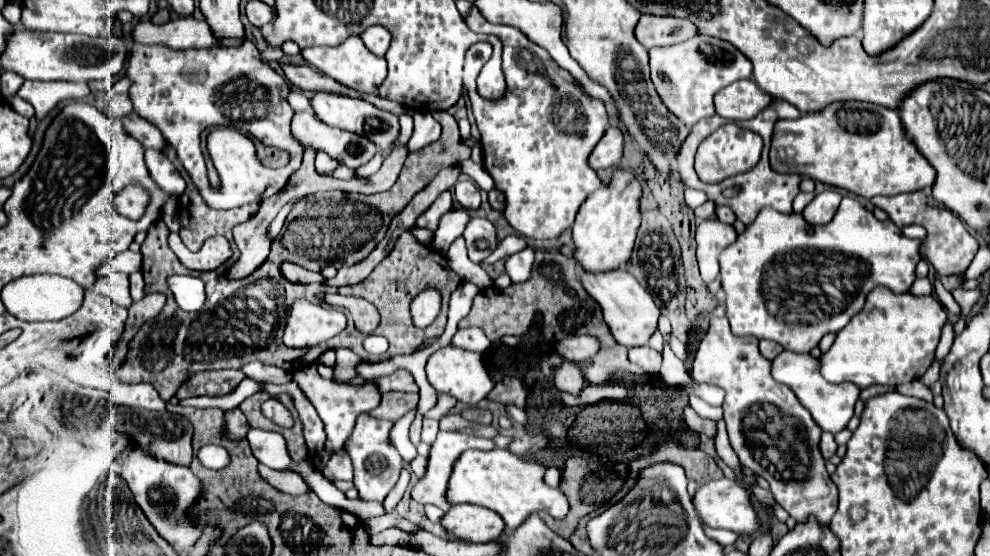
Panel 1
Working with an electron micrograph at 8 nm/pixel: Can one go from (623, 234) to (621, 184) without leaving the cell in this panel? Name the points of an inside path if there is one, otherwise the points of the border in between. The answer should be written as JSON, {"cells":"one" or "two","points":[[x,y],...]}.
{"cells":"one","points":[[622,219],[617,202]]}

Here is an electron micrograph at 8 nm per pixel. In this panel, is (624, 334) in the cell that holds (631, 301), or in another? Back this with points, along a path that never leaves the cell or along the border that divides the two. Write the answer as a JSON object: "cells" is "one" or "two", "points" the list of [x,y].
{"cells":"one","points":[[631,318]]}

